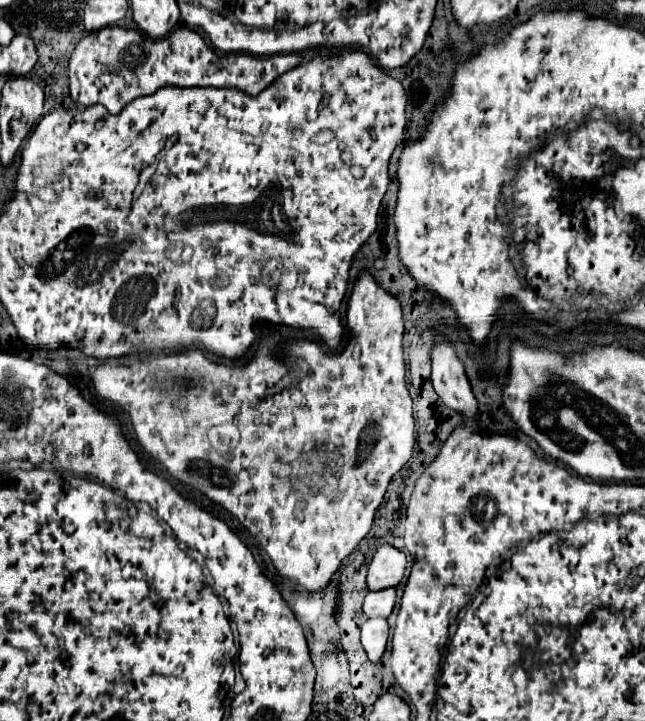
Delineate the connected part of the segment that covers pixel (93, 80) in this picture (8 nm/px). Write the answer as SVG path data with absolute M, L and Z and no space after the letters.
M104 27L86 35L72 53L68 77L70 93L78 105L102 103L110 113L120 113L126 103L136 97L152 95L160 87L238 87L248 95L258 95L274 79L300 63L298 55L226 55L218 57L204 39L186 27L152 41L136 29Z

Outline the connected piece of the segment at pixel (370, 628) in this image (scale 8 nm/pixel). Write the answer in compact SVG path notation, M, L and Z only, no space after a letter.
M368 619L362 625L362 645L372 663L376 663L382 657L386 649L386 641L388 641L388 621L386 619Z

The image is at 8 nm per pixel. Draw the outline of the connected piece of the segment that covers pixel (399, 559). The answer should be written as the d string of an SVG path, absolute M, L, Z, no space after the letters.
M380 545L368 567L368 589L378 591L396 587L404 577L406 555L392 545Z

